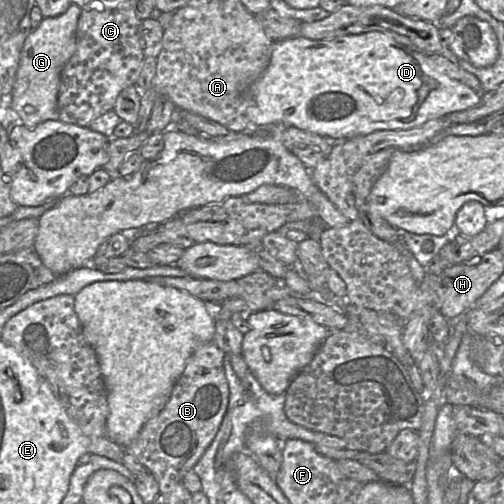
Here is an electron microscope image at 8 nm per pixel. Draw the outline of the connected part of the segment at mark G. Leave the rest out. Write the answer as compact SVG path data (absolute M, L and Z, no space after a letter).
M71 3L68 10L63 14L44 17L39 26L30 32L24 42L12 92L12 107L19 115L20 123L29 128L34 128L47 120L59 120L58 92L62 70L77 49L77 27L81 13L82 8Z

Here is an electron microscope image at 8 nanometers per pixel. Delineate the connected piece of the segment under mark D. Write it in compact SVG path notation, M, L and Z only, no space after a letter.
M380 31L343 35L324 40L313 40L302 36L294 36L275 41L269 66L262 76L253 84L251 94L253 104L247 108L246 114L253 125L284 124L286 126L294 126L302 130L316 133L330 139L349 139L356 136L368 135L378 130L411 129L421 126L429 120L447 118L447 116L454 112L470 109L478 105L481 100L481 93L474 91L459 80L451 78L437 63L434 62L433 59L398 43L391 36Z

